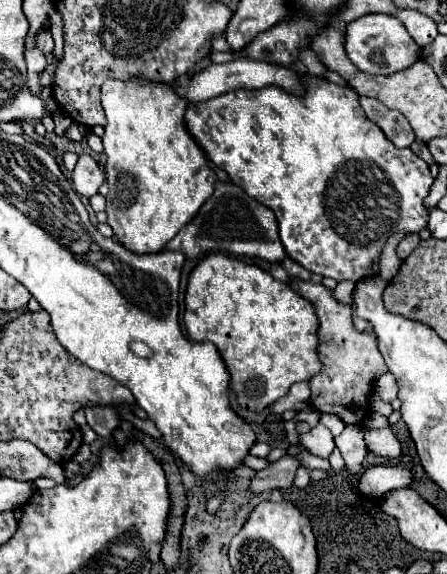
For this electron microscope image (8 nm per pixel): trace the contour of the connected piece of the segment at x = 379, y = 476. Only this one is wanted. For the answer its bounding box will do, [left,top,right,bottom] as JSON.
[361,467,413,497]

